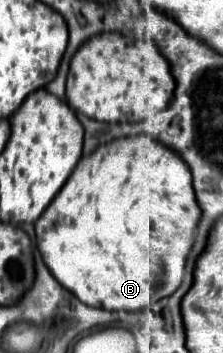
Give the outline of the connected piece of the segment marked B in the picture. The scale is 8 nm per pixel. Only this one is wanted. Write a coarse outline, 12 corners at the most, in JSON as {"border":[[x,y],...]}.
{"border":[[145,135],[81,159],[35,225],[81,303],[183,285],[201,207]]}

